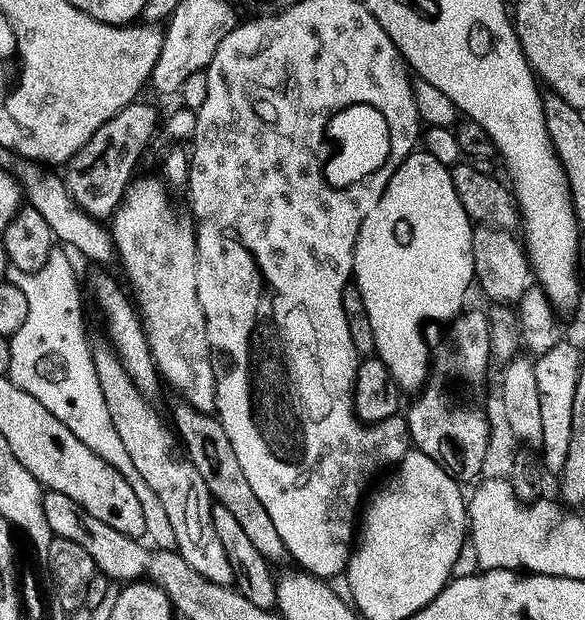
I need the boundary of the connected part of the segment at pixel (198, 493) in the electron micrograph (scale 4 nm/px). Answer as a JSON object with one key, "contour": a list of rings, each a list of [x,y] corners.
{"contour":[[[109,346],[95,347],[92,355],[108,414],[112,414],[112,426],[116,426],[120,442],[124,442],[124,450],[128,450],[132,466],[136,466],[140,478],[148,482],[152,494],[160,498],[160,506],[164,506],[164,514],[168,514],[168,526],[172,526],[174,548],[182,555],[184,562],[188,562],[196,574],[204,574],[208,582],[233,585],[235,579],[232,566],[228,563],[228,554],[224,554],[224,546],[220,538],[216,538],[216,526],[212,526],[212,497],[204,478],[200,478],[196,466],[181,451],[174,452],[176,440],[171,429],[158,417],[157,410],[150,405],[153,403],[135,386],[132,378],[128,378],[114,349]]]}

